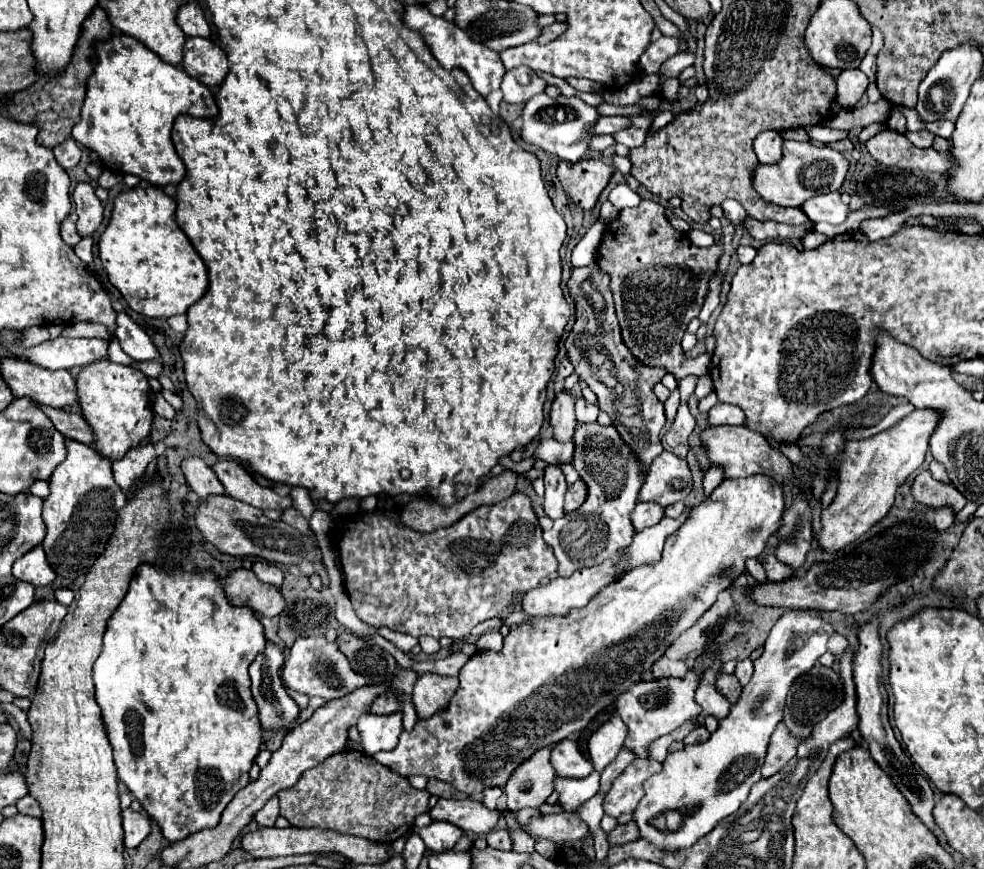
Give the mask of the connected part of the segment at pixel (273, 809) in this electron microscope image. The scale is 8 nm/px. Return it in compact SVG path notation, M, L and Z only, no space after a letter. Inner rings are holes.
M272 797L272 799L254 815L256 823L258 823L260 827L272 827L274 821L276 821L276 817L278 817L278 807L280 807L278 797Z

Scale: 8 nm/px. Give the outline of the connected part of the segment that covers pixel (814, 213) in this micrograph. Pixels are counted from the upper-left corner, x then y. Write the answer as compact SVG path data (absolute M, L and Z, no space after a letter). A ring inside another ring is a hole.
M840 193L816 195L816 199L808 199L808 203L804 203L802 209L810 217L812 223L826 221L832 225L840 225L850 215L850 207L846 203L842 203Z

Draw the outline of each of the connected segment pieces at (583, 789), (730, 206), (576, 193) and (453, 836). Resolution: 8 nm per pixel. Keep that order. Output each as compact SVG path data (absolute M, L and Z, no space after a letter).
M592 771L584 779L566 779L556 777L554 789L560 795L560 801L564 803L564 811L576 811L582 803L586 803L590 797L594 797L600 789L600 773Z
M726 199L722 203L722 209L724 209L724 215L726 219L736 227L736 233L734 233L734 239L732 239L732 247L734 251L740 247L740 239L746 235L746 227L744 227L744 221L748 217L748 213L742 209L742 205L734 199Z
M582 159L580 163L560 161L556 171L566 195L580 207L592 209L598 201L598 195L608 185L612 175L612 167L604 165L602 161Z
M432 821L430 827L414 829L414 831L422 837L426 847L434 853L454 849L458 839L462 837L462 831L458 827L452 827L452 823L440 823L440 821Z

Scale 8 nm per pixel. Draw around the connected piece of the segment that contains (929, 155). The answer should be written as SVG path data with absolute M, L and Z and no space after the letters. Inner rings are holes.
M884 129L872 139L866 141L866 149L870 155L888 167L898 167L898 169L920 169L920 171L932 171L932 173L942 173L948 175L954 167L954 159L950 153L940 153L936 149L918 149L904 139L902 133Z

